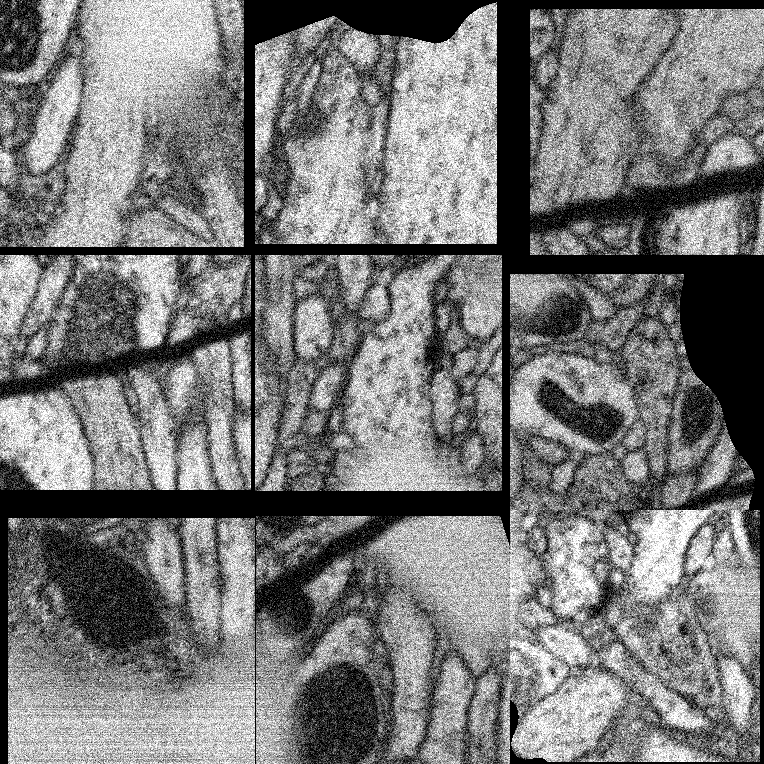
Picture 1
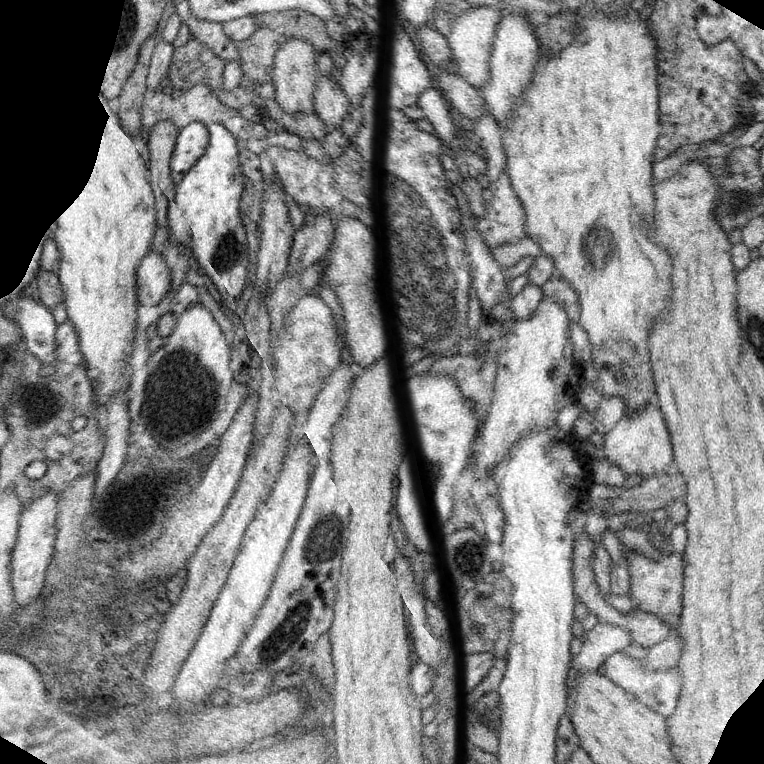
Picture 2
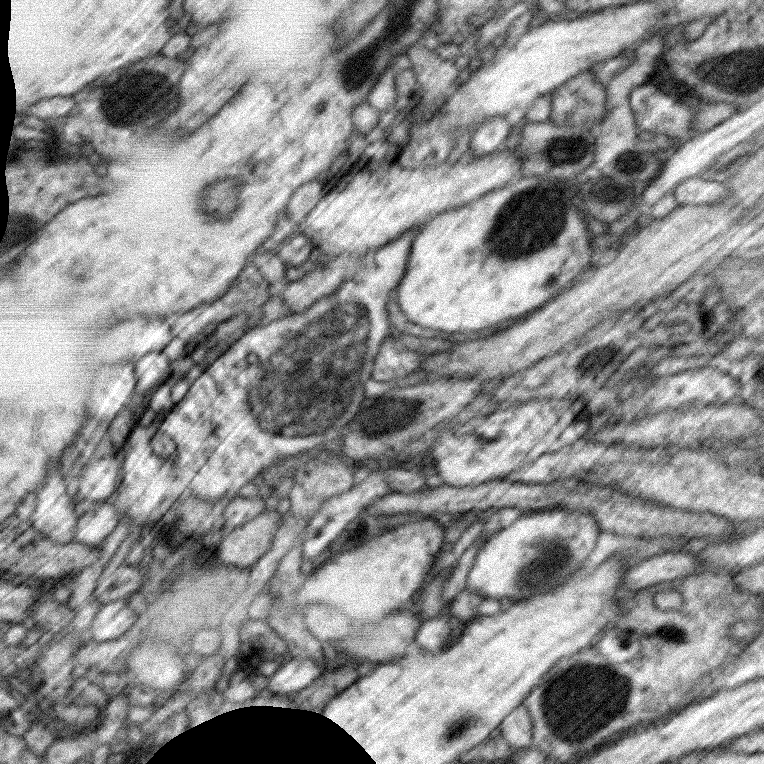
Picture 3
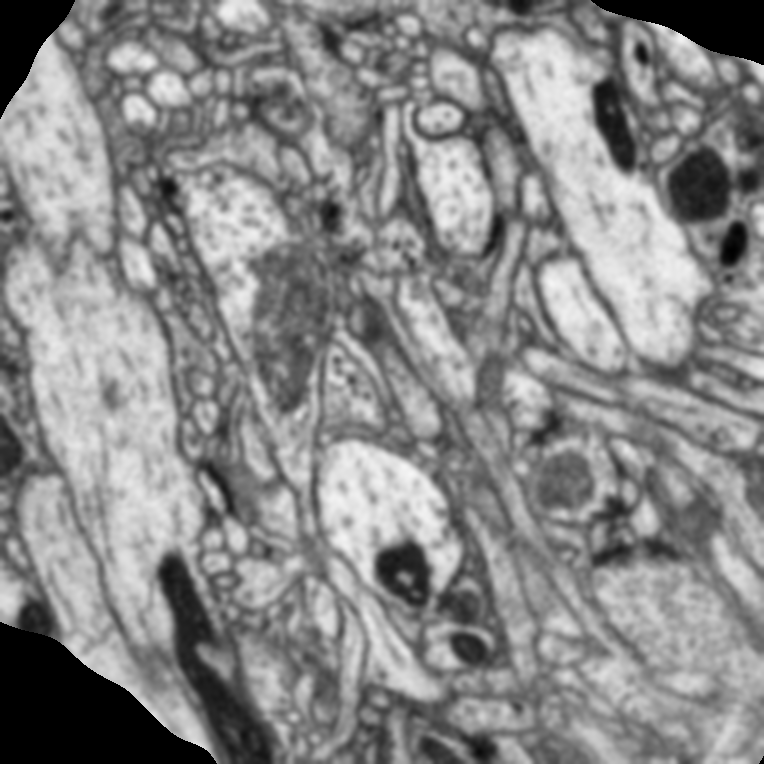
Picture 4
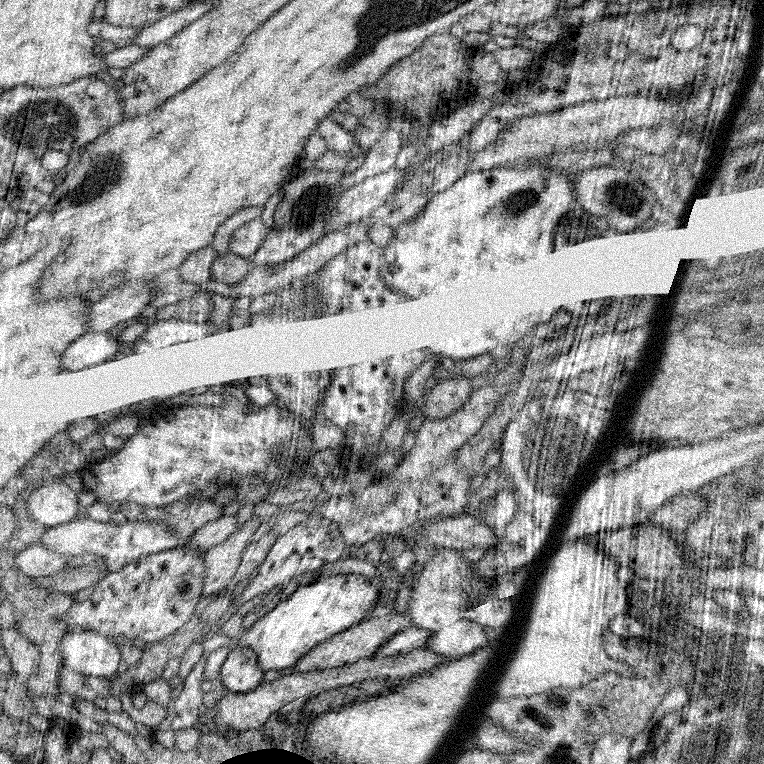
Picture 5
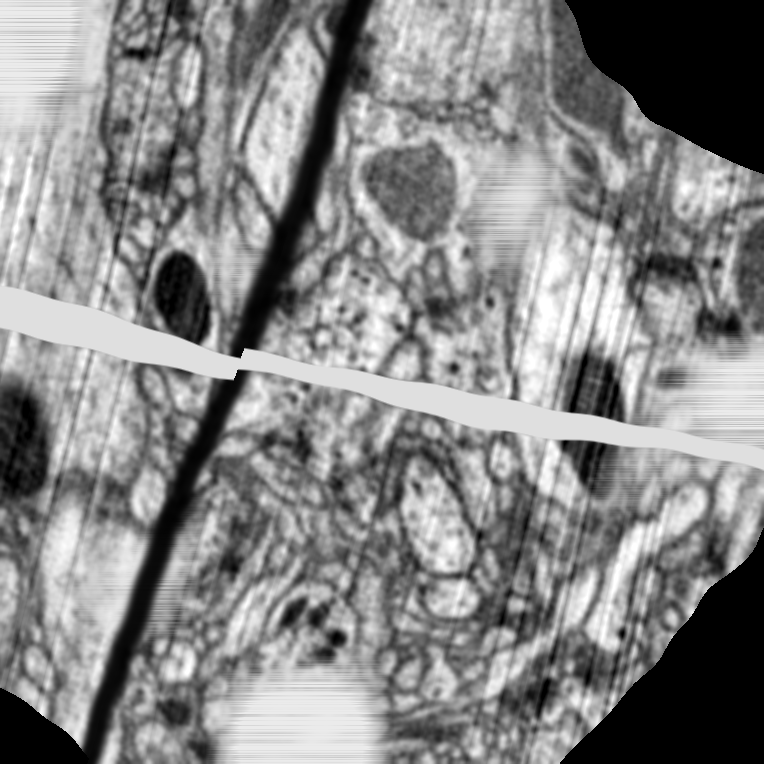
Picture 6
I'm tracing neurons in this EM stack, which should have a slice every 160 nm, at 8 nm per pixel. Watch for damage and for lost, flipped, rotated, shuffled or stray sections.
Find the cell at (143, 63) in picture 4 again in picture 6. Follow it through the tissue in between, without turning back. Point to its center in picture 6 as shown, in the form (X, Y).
(217, 713)

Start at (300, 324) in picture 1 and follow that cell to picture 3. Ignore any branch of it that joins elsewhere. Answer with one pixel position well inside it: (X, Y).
(113, 389)

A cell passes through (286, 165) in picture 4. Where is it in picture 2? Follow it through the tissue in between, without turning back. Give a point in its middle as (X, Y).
(331, 104)

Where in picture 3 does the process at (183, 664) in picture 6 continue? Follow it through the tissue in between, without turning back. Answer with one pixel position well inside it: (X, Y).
(100, 481)

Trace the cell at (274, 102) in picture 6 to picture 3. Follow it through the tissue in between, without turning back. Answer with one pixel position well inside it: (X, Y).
(510, 255)

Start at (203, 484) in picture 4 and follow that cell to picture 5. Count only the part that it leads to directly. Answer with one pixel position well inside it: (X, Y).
(302, 219)

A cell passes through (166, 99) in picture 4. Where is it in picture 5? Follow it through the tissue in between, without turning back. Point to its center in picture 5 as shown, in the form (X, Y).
(121, 545)

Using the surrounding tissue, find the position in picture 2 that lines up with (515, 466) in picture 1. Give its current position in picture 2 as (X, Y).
(280, 51)

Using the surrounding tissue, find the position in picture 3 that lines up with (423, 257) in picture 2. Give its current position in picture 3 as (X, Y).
(290, 366)

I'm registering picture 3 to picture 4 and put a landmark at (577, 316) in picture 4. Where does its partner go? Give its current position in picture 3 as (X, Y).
(551, 531)

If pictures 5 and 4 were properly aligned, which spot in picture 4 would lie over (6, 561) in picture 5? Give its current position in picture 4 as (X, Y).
(138, 53)

